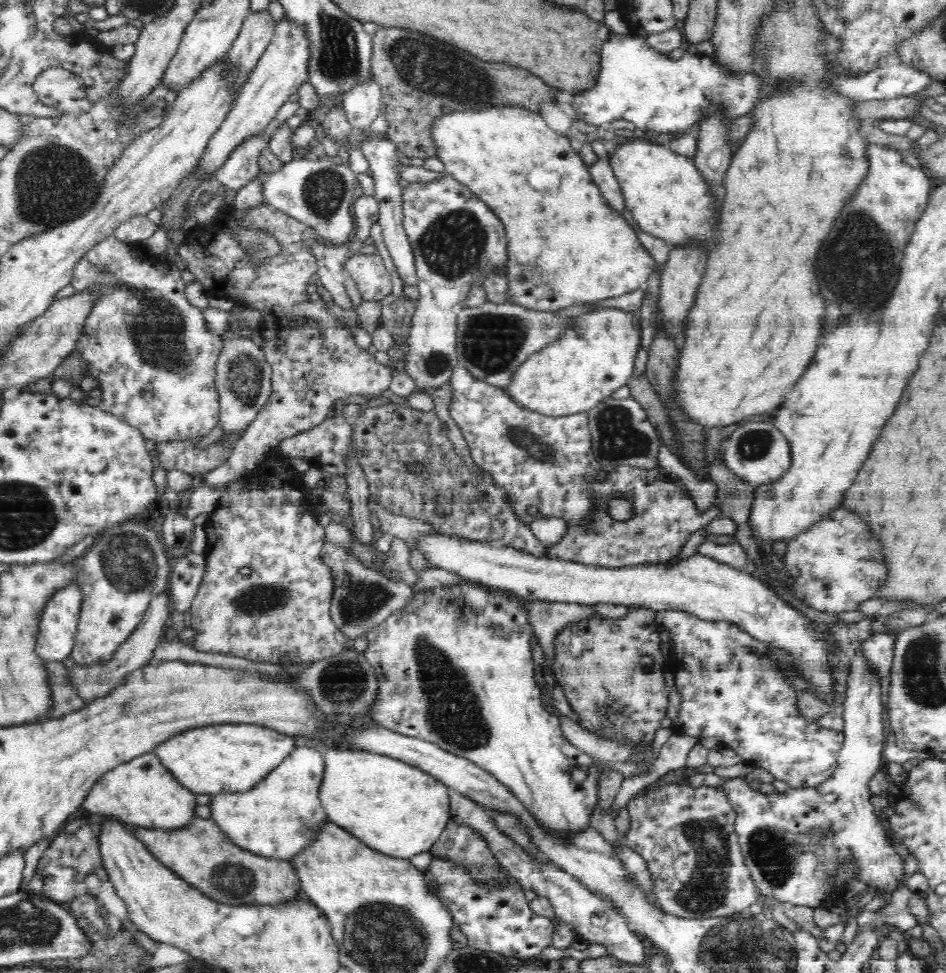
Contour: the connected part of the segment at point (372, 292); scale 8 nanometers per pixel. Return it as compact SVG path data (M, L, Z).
M365 249L344 264L347 276L356 283L364 301L380 301L392 293L392 281L379 253Z

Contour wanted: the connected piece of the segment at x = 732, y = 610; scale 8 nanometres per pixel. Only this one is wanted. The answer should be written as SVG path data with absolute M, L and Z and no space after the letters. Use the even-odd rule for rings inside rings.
M440 536L422 538L418 547L424 551L426 559L436 564L436 568L458 574L466 580L481 582L485 586L511 590L525 600L549 600L550 602L577 602L578 604L614 604L626 605L629 608L644 606L658 612L661 609L680 610L692 613L702 620L728 621L734 623L741 631L752 636L757 642L768 644L778 648L784 648L793 657L797 672L803 673L802 678L810 683L810 687L820 697L826 697L829 702L835 699L833 690L835 682L832 678L830 659L833 650L838 647L837 642L828 633L828 628L822 624L814 623L801 613L783 601L760 579L754 577L742 569L734 568L730 564L724 564L713 558L695 553L693 556L674 563L671 559L668 563L657 565L644 565L638 567L608 568L586 566L582 563L570 563L548 556L537 556L512 548L504 547L499 543L470 543L456 539L446 539Z

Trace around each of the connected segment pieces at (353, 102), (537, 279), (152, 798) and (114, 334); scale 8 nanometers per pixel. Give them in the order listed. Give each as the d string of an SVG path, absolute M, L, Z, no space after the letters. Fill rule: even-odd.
M372 78L372 80L364 82L362 86L356 86L354 90L346 94L342 107L346 111L346 117L348 117L352 128L362 130L370 128L370 125L378 116L382 102L381 88Z
M488 108L488 112L460 112L460 116L444 116L440 124L436 124L436 151L437 158L443 162L445 172L451 173L456 180L465 184L471 191L483 200L496 216L503 221L505 232L508 232L507 264L506 278L508 279L508 302L523 306L530 310L540 312L550 312L563 308L566 312L574 310L576 307L589 302L598 302L614 296L628 294L632 290L645 287L648 276L655 271L656 263L652 255L642 246L634 229L622 217L619 212L614 212L610 204L607 203L606 197L599 191L598 185L592 180L590 169L586 168L584 161L580 158L576 150L571 147L571 140L562 133L552 129L547 121L539 115L538 112L529 111L528 109L518 108Z
M154 752L141 753L132 760L98 777L85 794L82 806L94 816L116 817L127 827L178 829L195 816L196 794L182 786Z
M114 235L107 236L102 242L92 247L74 268L74 278L71 280L71 285L75 292L81 292L86 287L96 287L104 296L94 304L90 316L84 324L83 334L75 344L76 353L80 357L80 361L86 365L84 376L91 376L94 380L100 381L99 389L101 408L110 413L116 414L116 417L123 418L124 422L131 425L133 428L139 429L144 438L151 440L151 443L164 443L170 440L202 440L204 436L208 436L217 424L219 424L219 395L215 386L217 374L217 361L222 351L222 336L215 335L210 332L202 308L193 306L184 295L186 282L180 275L181 270L172 262L164 262L163 257L153 255L150 252L144 253L143 257L138 254L138 249L135 244L120 241Z

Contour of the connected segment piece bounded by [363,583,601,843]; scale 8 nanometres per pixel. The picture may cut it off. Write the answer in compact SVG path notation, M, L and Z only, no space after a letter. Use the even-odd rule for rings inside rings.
M458 583L457 585L420 591L404 608L396 610L382 624L376 626L374 631L368 632L368 645L363 655L376 669L379 684L377 697L369 711L372 720L375 720L378 726L404 736L420 737L422 740L437 744L440 748L456 756L464 757L466 760L471 760L474 764L482 767L508 787L513 795L516 795L516 798L524 805L525 810L532 814L533 820L537 822L537 826L540 826L542 831L558 838L558 841L562 841L562 843L568 843L571 838L582 835L590 827L591 814L596 810L599 800L601 773L593 762L593 758L580 748L573 747L563 735L560 719L546 711L546 707L542 705L542 691L540 691L540 687L536 684L536 678L534 678L534 660L532 659L532 640L534 638L535 632L532 624L528 621L526 603L522 599L510 597L508 593L502 593L500 589L488 591L482 585Z

